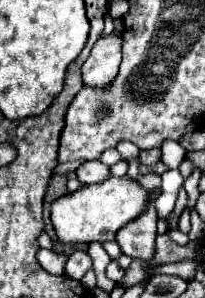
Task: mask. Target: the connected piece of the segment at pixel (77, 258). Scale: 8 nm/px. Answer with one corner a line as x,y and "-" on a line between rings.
77,250
69,256
65,266
65,274
67,277
80,282
92,266
93,263
89,254
87,252

